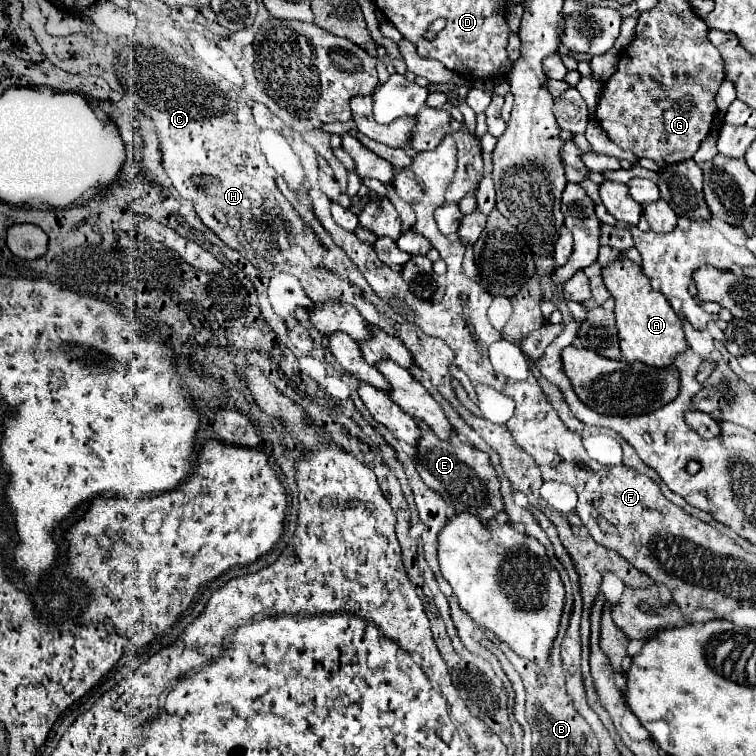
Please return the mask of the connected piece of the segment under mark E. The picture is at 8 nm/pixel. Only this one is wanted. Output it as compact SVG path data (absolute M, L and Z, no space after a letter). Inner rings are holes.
M421 423L421 443L417 447L417 471L427 487L437 491L457 511L473 513L487 523L505 509L501 499L501 479L495 473L489 455L479 449L465 445L457 435L451 441L439 439L425 423Z

